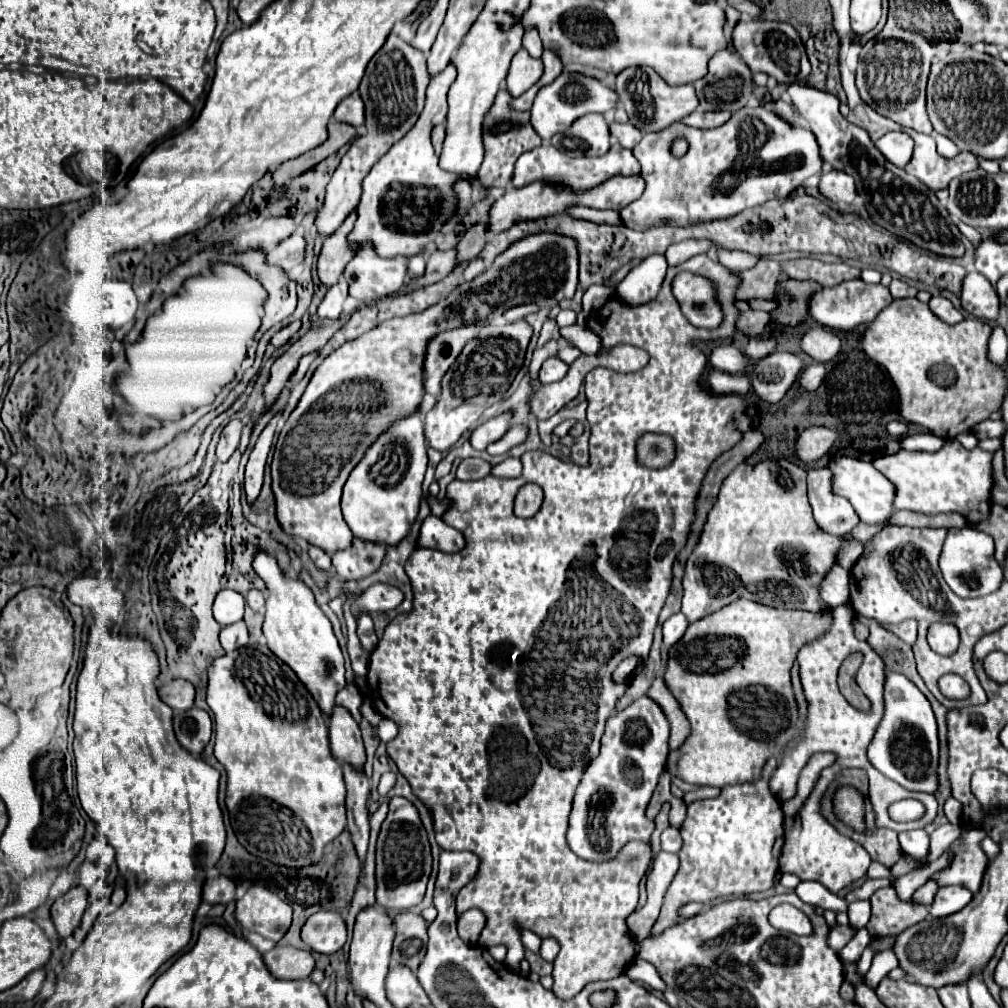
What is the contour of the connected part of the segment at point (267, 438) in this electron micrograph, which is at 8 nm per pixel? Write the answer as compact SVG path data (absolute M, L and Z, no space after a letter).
M282 412L275 415L274 419L264 427L264 431L260 433L252 453L250 453L250 459L248 459L248 465L246 465L246 483L244 483L244 489L246 489L246 495L248 495L248 503L254 503L254 499L258 497L260 493L260 487L262 487L262 479L264 479L264 465L266 465L266 457L268 457L268 451L270 451L270 445L272 445L272 437L274 437L277 427L277 421Z

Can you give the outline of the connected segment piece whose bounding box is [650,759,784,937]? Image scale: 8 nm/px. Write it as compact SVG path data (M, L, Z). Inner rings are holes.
M770 759L766 769L762 771L762 777L752 783L742 785L728 785L722 789L722 793L714 799L700 799L688 805L688 813L684 819L684 825L680 829L682 833L682 849L680 849L680 871L676 873L674 881L670 883L666 891L666 901L662 905L662 913L658 921L654 923L650 935L660 935L664 929L678 923L678 909L692 901L712 901L718 897L730 897L730 895L746 895L746 893L760 893L774 885L774 875L778 871L778 859L784 845L784 813L780 809L780 801L770 793L768 781L772 773L776 771L778 761Z

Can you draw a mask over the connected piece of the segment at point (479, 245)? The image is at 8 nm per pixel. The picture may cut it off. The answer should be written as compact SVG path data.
M478 223L478 225L470 227L462 235L460 243L456 245L456 259L458 259L456 267L478 257L478 253L484 249L484 245L486 245L486 223Z

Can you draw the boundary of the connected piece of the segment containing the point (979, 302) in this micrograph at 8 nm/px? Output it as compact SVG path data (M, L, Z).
M968 273L962 285L962 307L978 319L996 321L1000 317L1000 297L996 287L982 277L982 273Z

